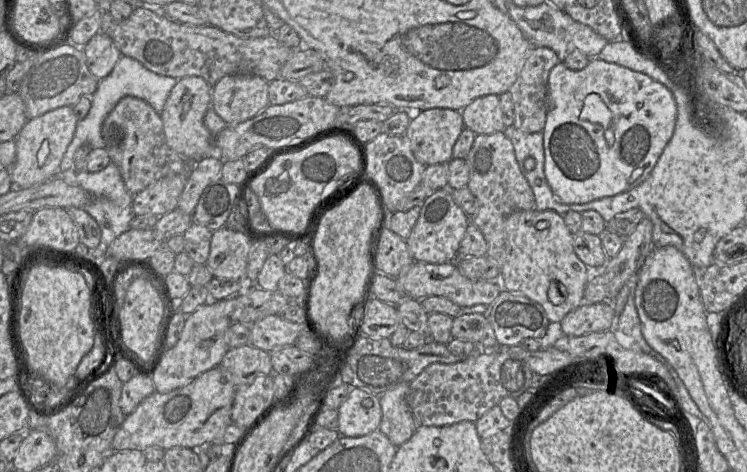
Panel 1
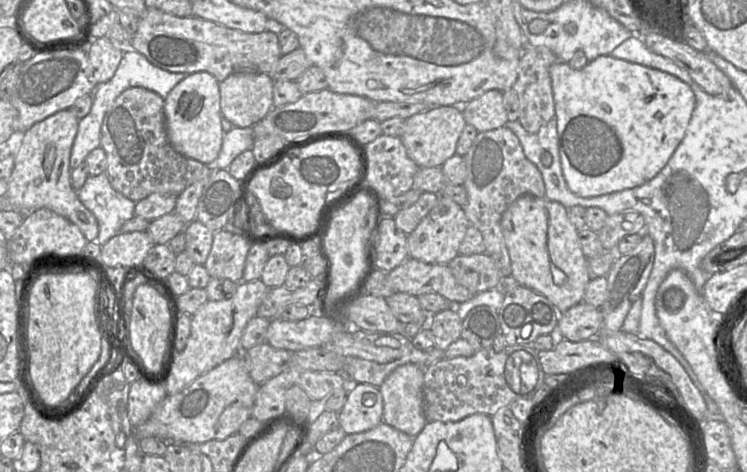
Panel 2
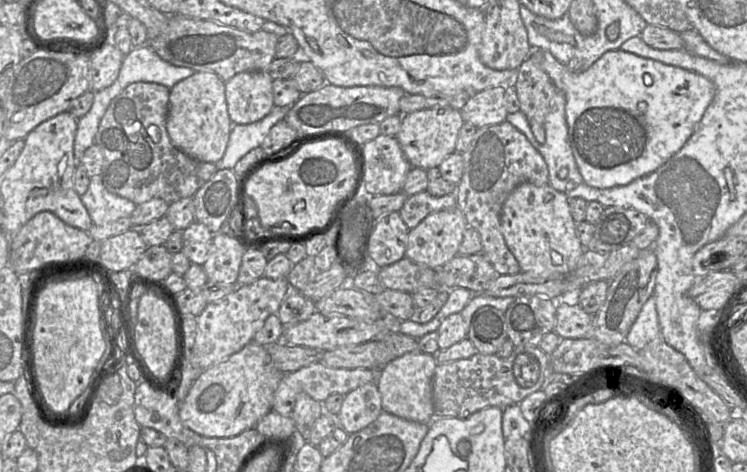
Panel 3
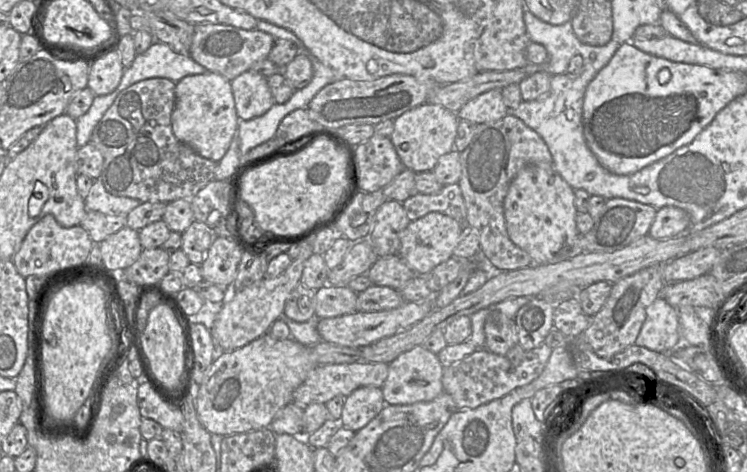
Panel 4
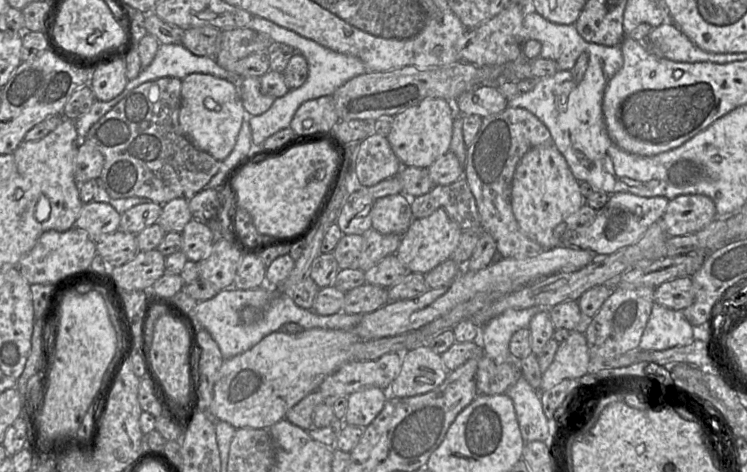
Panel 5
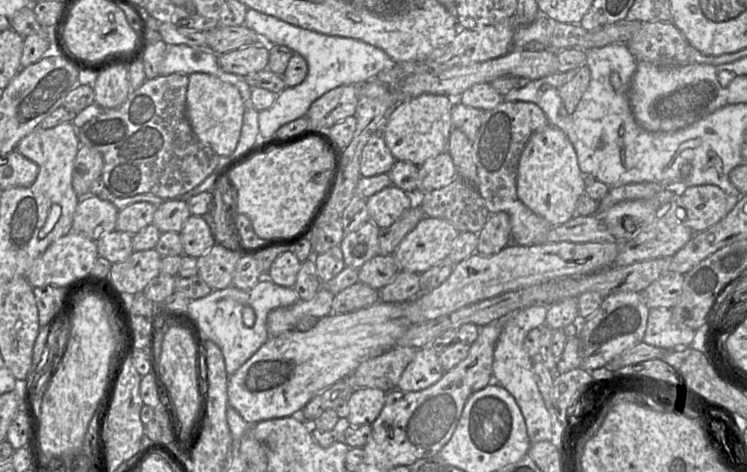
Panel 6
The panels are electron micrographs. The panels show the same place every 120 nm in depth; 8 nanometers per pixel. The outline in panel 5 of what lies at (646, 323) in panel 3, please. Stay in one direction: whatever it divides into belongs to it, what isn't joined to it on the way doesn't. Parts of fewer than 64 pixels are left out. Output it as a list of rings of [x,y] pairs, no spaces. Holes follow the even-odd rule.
[[[658,303],[653,304],[639,343],[640,350],[662,351],[676,346],[690,345],[693,342],[693,326],[682,311]]]

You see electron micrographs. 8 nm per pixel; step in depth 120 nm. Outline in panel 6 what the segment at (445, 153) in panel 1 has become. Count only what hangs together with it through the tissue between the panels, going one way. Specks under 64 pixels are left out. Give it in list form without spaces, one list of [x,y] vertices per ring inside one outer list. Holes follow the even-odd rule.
[[[422,94],[400,102],[386,118],[383,138],[393,157],[398,161],[421,166],[429,158],[447,151],[451,130],[451,110],[454,99],[444,95]]]

